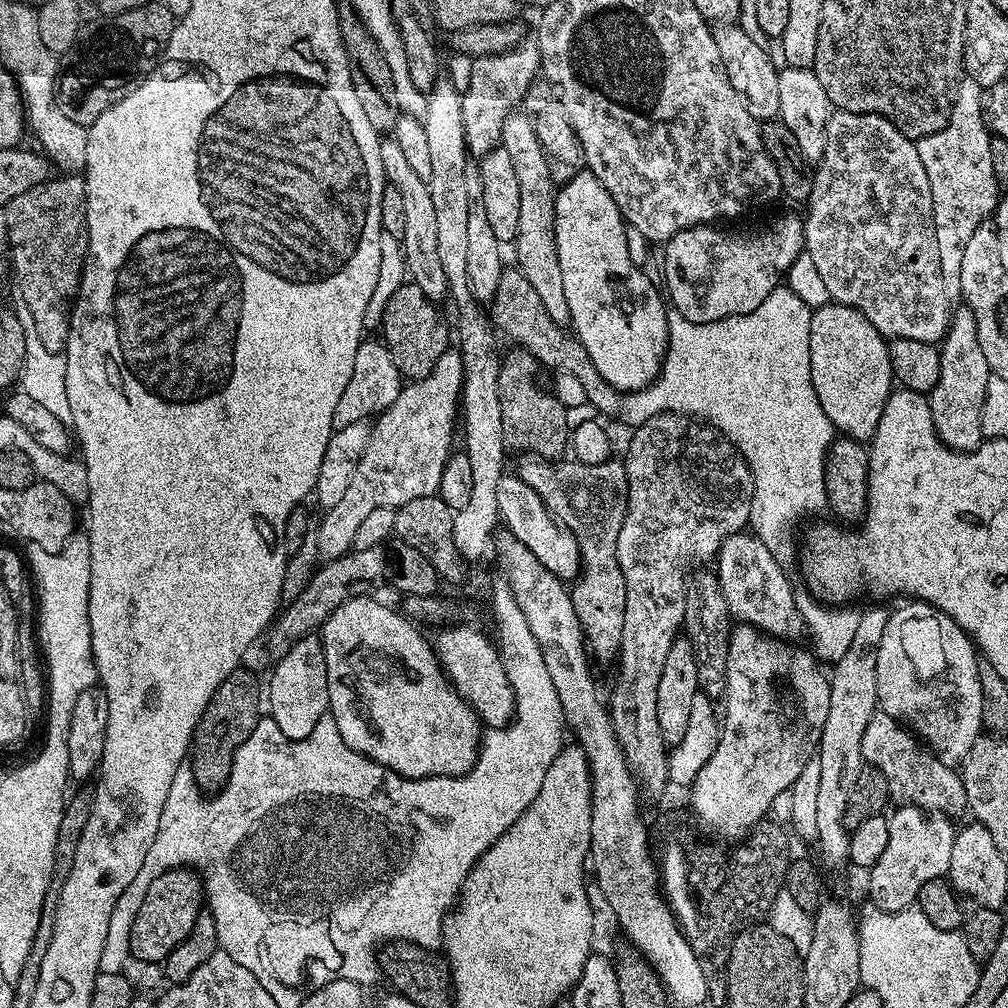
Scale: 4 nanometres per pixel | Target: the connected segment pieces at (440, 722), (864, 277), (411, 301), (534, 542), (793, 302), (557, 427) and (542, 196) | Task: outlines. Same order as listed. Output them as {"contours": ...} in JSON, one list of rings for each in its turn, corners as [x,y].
{"contours":[[[[357,594],[351,600],[342,602],[337,609],[334,609],[325,618],[318,635],[326,654],[328,712],[338,726],[338,734],[342,734],[342,742],[346,742],[346,746],[350,746],[350,750],[354,750],[390,770],[394,770],[399,776],[405,776],[411,780],[430,778],[431,776],[462,776],[476,764],[476,756],[480,753],[480,741],[482,739],[482,721],[471,704],[452,687],[444,669],[441,668],[440,662],[436,658],[436,653],[429,637],[427,640],[419,632],[418,629],[420,628],[413,621],[405,618],[397,609],[396,612],[392,608],[387,608],[384,604],[379,604],[376,600],[371,600],[368,596]]],[[[833,111],[828,120],[828,135],[824,146],[824,157],[815,165],[812,177],[812,193],[806,202],[808,213],[803,213],[804,251],[810,254],[815,269],[818,270],[822,283],[825,284],[829,297],[835,303],[857,308],[885,338],[915,338],[918,342],[939,345],[948,333],[950,323],[950,299],[942,288],[942,271],[938,258],[938,239],[935,238],[935,218],[931,204],[930,178],[926,178],[926,166],[918,158],[915,143],[902,135],[891,122],[874,114]]],[[[411,282],[401,284],[398,290],[394,290],[394,294],[390,294],[390,298],[383,301],[384,317],[381,318],[380,324],[384,327],[384,336],[382,335],[382,343],[388,347],[390,358],[394,358],[394,366],[398,366],[401,377],[407,378],[409,381],[421,380],[430,374],[430,370],[434,370],[434,364],[438,362],[438,358],[442,358],[442,354],[449,351],[448,330],[450,334],[450,324],[444,321],[444,316],[439,312],[437,301],[431,300],[425,292],[418,290],[418,286]]],[[[504,474],[496,483],[498,496],[498,510],[503,527],[511,532],[550,574],[554,574],[559,580],[565,582],[575,581],[580,575],[580,547],[574,538],[574,534],[568,531],[555,516],[549,512],[548,507],[538,498],[538,494],[526,482],[522,482],[515,474]]],[[[781,286],[773,290],[754,310],[745,316],[731,316],[725,320],[712,320],[708,324],[695,324],[690,322],[685,316],[673,315],[668,322],[668,349],[664,355],[664,365],[660,368],[660,373],[656,376],[655,382],[638,392],[625,392],[620,398],[619,420],[629,424],[629,429],[634,430],[642,426],[651,418],[663,412],[683,412],[685,416],[691,416],[713,428],[720,433],[724,439],[732,443],[732,447],[743,456],[748,464],[748,469],[752,471],[752,505],[750,506],[750,518],[748,519],[751,531],[760,537],[760,541],[774,554],[774,558],[782,566],[797,563],[798,560],[798,540],[796,544],[796,527],[800,520],[807,516],[812,516],[815,512],[824,512],[828,499],[826,498],[826,486],[824,485],[824,459],[828,453],[828,447],[834,439],[834,429],[830,418],[826,418],[826,410],[818,402],[818,394],[814,394],[814,382],[810,378],[810,322],[812,321],[813,309],[808,304],[798,298],[792,289]]],[[[519,346],[513,352],[503,353],[498,374],[498,397],[502,402],[502,434],[505,445],[516,454],[535,454],[545,458],[556,458],[570,444],[570,431],[566,424],[567,408],[556,397],[551,387],[540,385],[539,372],[542,366]]],[[[513,111],[504,120],[500,144],[510,154],[514,171],[518,177],[520,192],[520,217],[518,217],[518,234],[514,241],[516,248],[515,267],[538,290],[538,298],[542,298],[542,306],[546,306],[546,314],[554,318],[558,325],[567,325],[570,321],[570,306],[566,306],[566,293],[562,286],[562,266],[558,266],[558,250],[554,234],[554,206],[558,185],[550,178],[550,166],[546,166],[546,154],[542,154],[542,142],[538,142],[538,134],[530,126],[523,111]]]]}

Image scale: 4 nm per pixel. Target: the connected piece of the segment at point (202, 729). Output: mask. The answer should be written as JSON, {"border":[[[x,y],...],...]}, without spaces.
{"border":[[[241,666],[230,674],[214,690],[214,698],[206,706],[202,718],[192,735],[192,747],[190,749],[190,767],[192,777],[198,787],[208,794],[215,794],[223,788],[230,778],[230,770],[234,762],[234,754],[246,738],[256,728],[256,723],[262,719],[262,684],[256,681],[252,672],[247,672],[247,667]]]}

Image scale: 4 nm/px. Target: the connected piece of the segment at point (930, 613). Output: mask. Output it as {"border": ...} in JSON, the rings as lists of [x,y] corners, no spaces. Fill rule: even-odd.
{"border":[[[904,602],[897,612],[893,611],[886,622],[886,630],[882,630],[882,646],[878,646],[878,694],[876,702],[879,711],[884,712],[890,718],[894,718],[899,724],[911,730],[943,764],[953,766],[963,765],[964,759],[970,754],[974,742],[982,735],[984,723],[982,722],[982,686],[978,682],[978,652],[966,633],[945,612],[939,612],[933,604],[923,602]]]}

